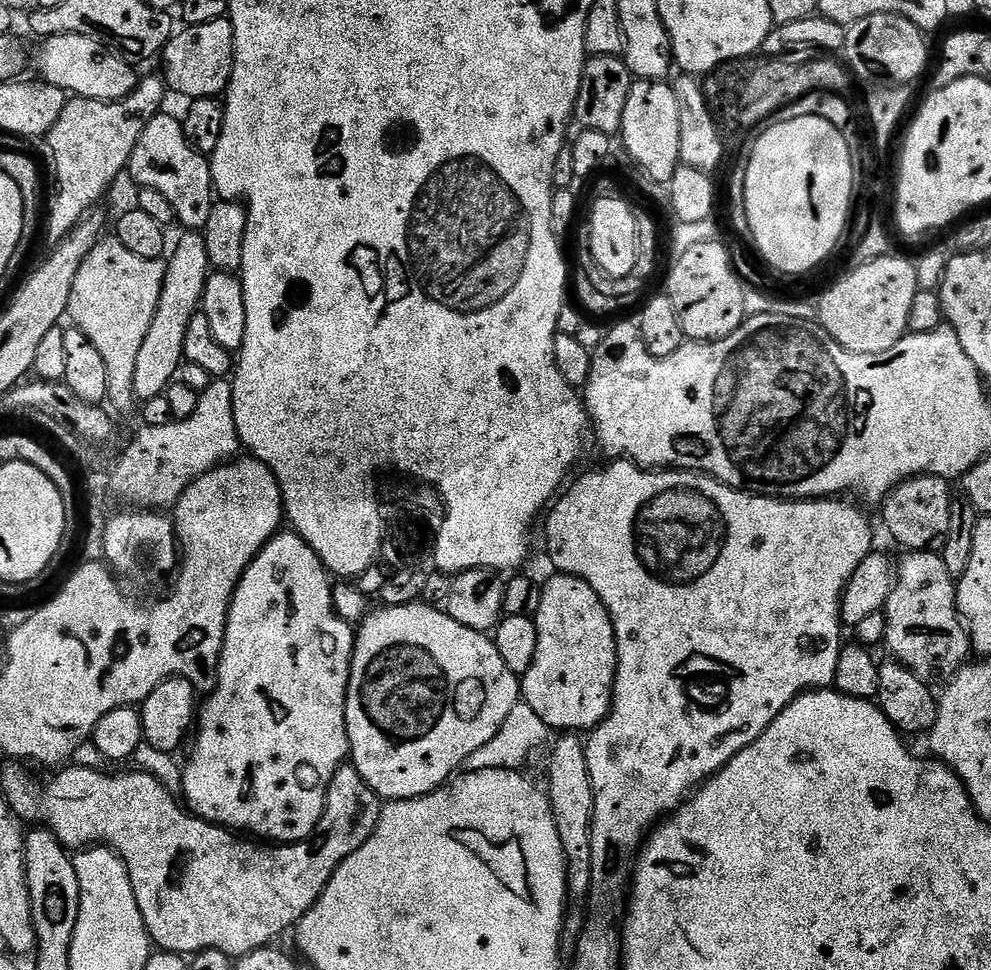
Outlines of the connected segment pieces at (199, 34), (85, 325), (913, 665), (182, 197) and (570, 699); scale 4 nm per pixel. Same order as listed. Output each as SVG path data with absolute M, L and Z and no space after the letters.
M229 20L206 22L202 26L193 24L181 27L169 40L162 53L164 83L189 101L201 100L207 96L219 97L230 82L234 62L234 34Z
M101 238L94 250L86 254L82 266L78 266L78 274L74 274L67 315L70 320L72 316L74 327L94 342L94 350L102 354L102 362L106 362L107 403L113 404L120 412L137 403L134 366L138 362L146 330L150 330L150 322L154 322L158 298L162 298L165 267L163 259L141 258L126 250L120 240Z
M908 552L901 558L900 564L898 560L898 583L888 595L882 609L888 622L883 643L892 651L889 652L891 659L906 666L929 686L951 680L970 656L970 637L965 621L956 607L956 585L957 581L947 572L940 552Z
M161 114L144 126L126 172L137 180L140 188L153 188L167 198L170 206L174 206L177 221L188 227L185 229L202 230L206 226L214 203L212 165L209 157L194 151L190 142L186 142L184 125L177 117L175 120Z
M552 574L552 577L548 581L543 581L540 590L540 605L538 606L534 619L536 629L538 630L538 650L534 650L534 662L530 662L530 670L522 673L520 695L523 703L528 704L530 710L534 710L534 714L538 714L538 718L542 718L542 722L550 730L560 728L558 730L561 733L575 734L584 734L589 730L594 730L606 719L609 712L612 711L612 688L616 685L616 635L614 634L612 619L602 602L602 598L598 598L598 594L594 594L591 586L585 580L579 580L577 576Z

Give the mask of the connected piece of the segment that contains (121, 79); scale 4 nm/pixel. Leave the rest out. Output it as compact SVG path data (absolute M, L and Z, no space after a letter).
M62 34L49 36L41 44L44 45L40 48L36 64L40 67L39 79L44 84L58 86L82 100L121 100L136 89L138 75L128 65L131 63L123 55L102 50L99 40L82 34Z

